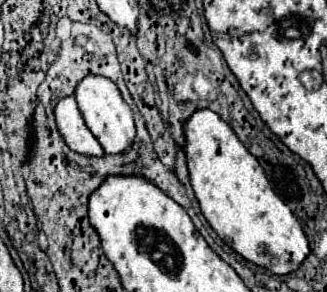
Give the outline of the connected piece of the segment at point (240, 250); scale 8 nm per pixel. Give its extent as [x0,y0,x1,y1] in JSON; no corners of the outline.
[184,109,310,275]

